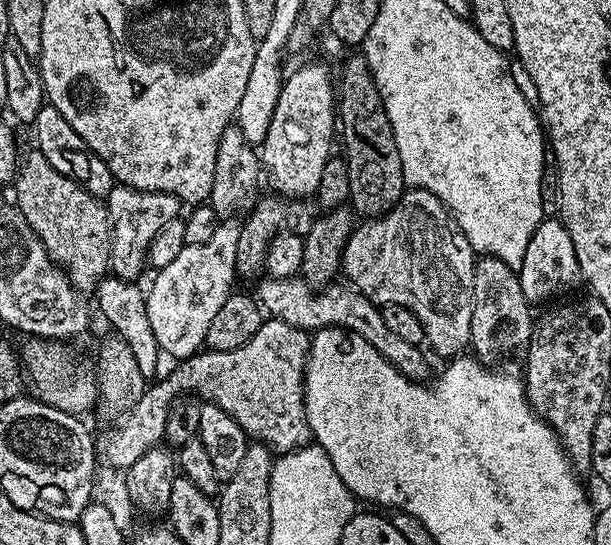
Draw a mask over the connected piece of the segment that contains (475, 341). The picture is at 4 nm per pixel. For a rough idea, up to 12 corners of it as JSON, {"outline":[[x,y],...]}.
{"outline":[[479,256],[469,348],[483,362],[530,344],[518,274]]}

